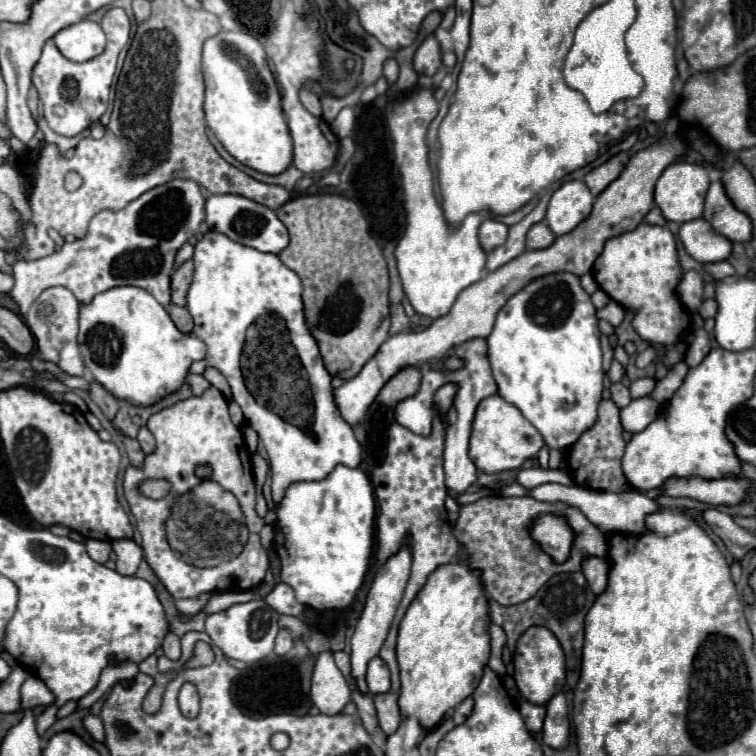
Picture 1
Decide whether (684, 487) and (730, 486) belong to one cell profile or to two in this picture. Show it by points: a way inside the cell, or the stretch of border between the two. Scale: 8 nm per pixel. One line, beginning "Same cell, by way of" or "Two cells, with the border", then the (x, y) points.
Same cell, by way of (712, 491), (729, 485)

